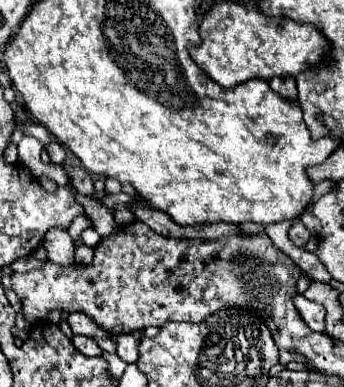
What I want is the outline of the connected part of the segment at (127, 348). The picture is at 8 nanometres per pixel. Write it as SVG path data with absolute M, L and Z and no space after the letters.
M120 335L120 337L118 337L118 351L116 351L116 353L118 353L126 363L136 363L138 357L140 357L138 345L140 345L140 341L138 341L134 335Z

